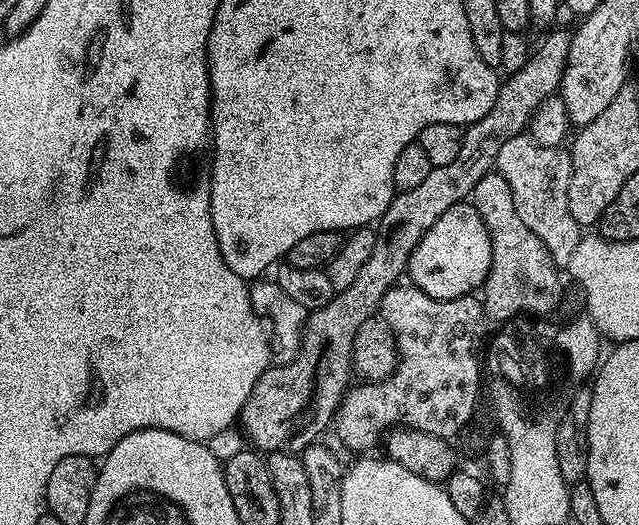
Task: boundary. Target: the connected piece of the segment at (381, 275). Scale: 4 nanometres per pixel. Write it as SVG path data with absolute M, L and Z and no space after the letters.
M568 28L556 29L549 31L554 33L547 34L541 46L530 52L521 69L501 81L501 90L495 95L495 103L491 103L491 111L465 129L463 148L457 158L443 167L433 167L431 175L427 175L419 187L394 196L376 230L375 251L371 251L371 259L367 259L355 283L334 292L327 307L312 310L305 318L305 333L297 357L285 365L274 364L265 370L259 383L255 383L239 418L239 425L245 428L248 444L254 450L265 455L300 454L320 438L317 436L324 429L330 428L333 414L351 385L352 353L359 327L367 319L378 316L383 295L406 276L410 255L419 239L435 227L435 219L439 219L447 207L472 198L475 183L479 183L483 175L494 172L503 143L522 136L535 110L560 90L573 35Z

